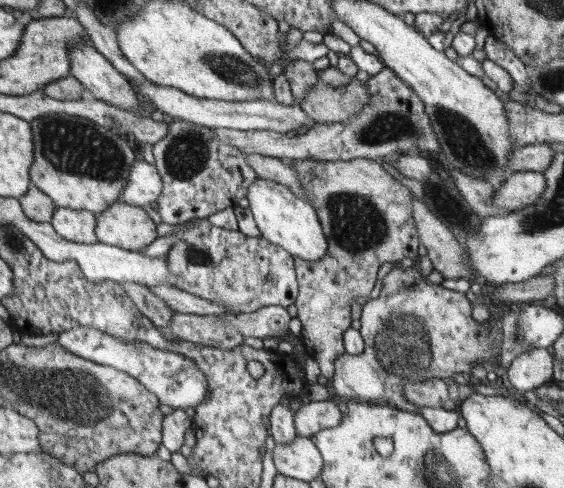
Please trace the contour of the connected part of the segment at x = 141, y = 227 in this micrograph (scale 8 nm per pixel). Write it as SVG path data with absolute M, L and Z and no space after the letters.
M122 200L114 202L108 210L98 212L96 218L98 224L94 230L100 244L138 252L158 238L156 224L148 218L148 214L138 206L124 204Z

